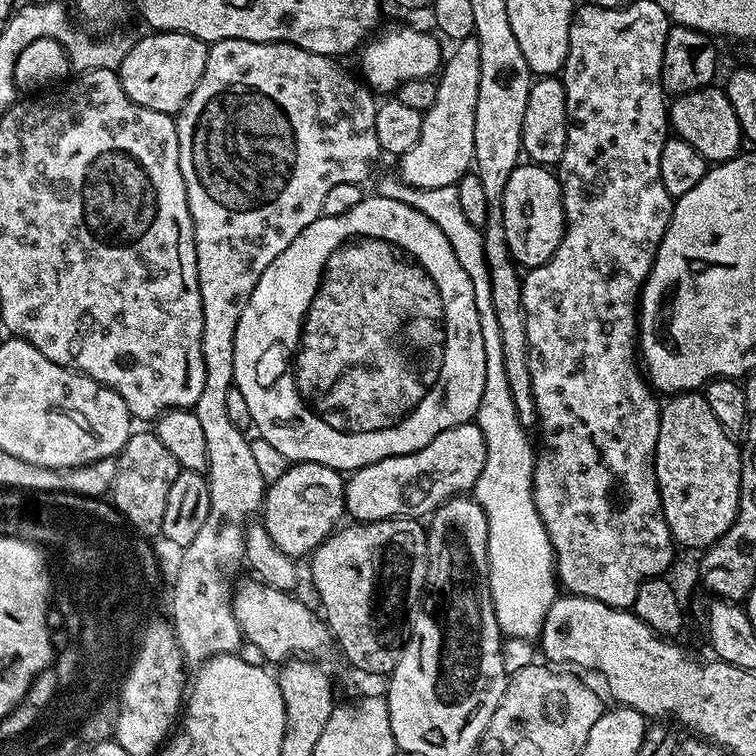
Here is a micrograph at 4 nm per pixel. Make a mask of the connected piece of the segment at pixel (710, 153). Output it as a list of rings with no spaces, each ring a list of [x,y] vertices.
[[[709,86],[675,97],[668,109],[668,123],[679,139],[690,142],[690,146],[709,162],[732,160],[741,151],[744,131],[740,129],[738,114],[734,114],[734,106],[730,106],[730,98],[723,87]]]

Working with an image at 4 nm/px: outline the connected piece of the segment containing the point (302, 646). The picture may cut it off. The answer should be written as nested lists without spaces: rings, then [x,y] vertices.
[[[251,578],[241,588],[235,589],[232,613],[240,624],[240,631],[247,643],[258,646],[268,662],[284,662],[293,654],[316,654],[330,644],[327,624],[316,616],[292,592],[279,592],[259,578]]]

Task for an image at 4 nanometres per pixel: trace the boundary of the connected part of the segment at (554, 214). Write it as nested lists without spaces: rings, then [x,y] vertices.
[[[520,162],[510,174],[502,202],[506,230],[506,246],[510,246],[510,254],[517,265],[525,269],[537,268],[545,264],[558,250],[564,237],[564,195],[560,189],[560,177],[551,167],[531,162]]]

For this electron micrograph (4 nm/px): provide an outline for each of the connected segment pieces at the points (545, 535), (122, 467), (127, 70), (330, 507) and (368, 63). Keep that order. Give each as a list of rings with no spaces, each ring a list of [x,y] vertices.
[[[399,175],[384,176],[380,180],[379,195],[386,198],[394,198],[398,202],[406,202],[410,206],[414,206],[414,210],[418,210],[422,214],[426,214],[426,218],[430,218],[430,222],[434,222],[434,226],[438,226],[438,230],[442,230],[442,234],[446,234],[446,242],[450,242],[450,246],[454,246],[454,254],[458,258],[458,262],[462,266],[462,270],[466,270],[466,275],[470,277],[470,286],[474,286],[474,302],[478,306],[478,322],[482,322],[482,346],[486,349],[486,382],[482,390],[482,402],[478,402],[478,410],[476,411],[475,424],[478,430],[482,432],[482,438],[486,438],[486,466],[482,466],[482,474],[478,474],[478,480],[474,489],[474,499],[482,506],[482,510],[488,519],[488,589],[490,590],[490,598],[494,606],[494,614],[496,621],[500,627],[501,633],[505,637],[513,636],[516,640],[532,640],[535,641],[539,637],[546,614],[550,610],[550,606],[555,602],[558,595],[558,580],[554,575],[556,571],[556,553],[552,551],[552,543],[550,542],[550,534],[546,530],[546,526],[540,517],[538,506],[534,502],[534,494],[532,493],[532,479],[534,478],[534,470],[536,469],[537,453],[532,452],[532,440],[529,429],[522,426],[522,422],[518,418],[518,410],[514,410],[514,394],[510,390],[510,382],[506,378],[506,358],[502,354],[502,337],[498,331],[498,318],[494,314],[494,302],[490,298],[490,270],[486,266],[486,250],[484,249],[484,234],[481,229],[476,228],[470,222],[466,222],[466,214],[462,214],[462,206],[458,203],[458,190],[454,184],[450,186],[438,186],[437,188],[415,188],[409,184],[405,184]]]
[[[152,430],[133,431],[115,461],[116,477],[110,489],[111,507],[116,512],[120,511],[140,531],[141,537],[152,538],[154,534],[156,536],[163,526],[170,486],[174,485],[174,480],[182,471],[180,464]]]
[[[149,31],[147,35],[133,43],[122,58],[118,69],[122,90],[126,90],[130,102],[138,102],[146,110],[175,114],[194,94],[194,86],[206,70],[209,45],[181,32]]]
[[[292,462],[278,479],[267,485],[262,505],[262,523],[270,538],[287,556],[307,557],[327,536],[332,535],[341,523],[340,516],[345,515],[344,482],[345,477],[330,466]]]
[[[396,28],[393,32],[382,32],[375,38],[369,39],[358,52],[361,72],[359,75],[373,93],[392,94],[395,93],[401,80],[429,79],[439,73],[442,67],[439,44],[441,41],[431,31],[428,33],[419,32],[416,28]]]

